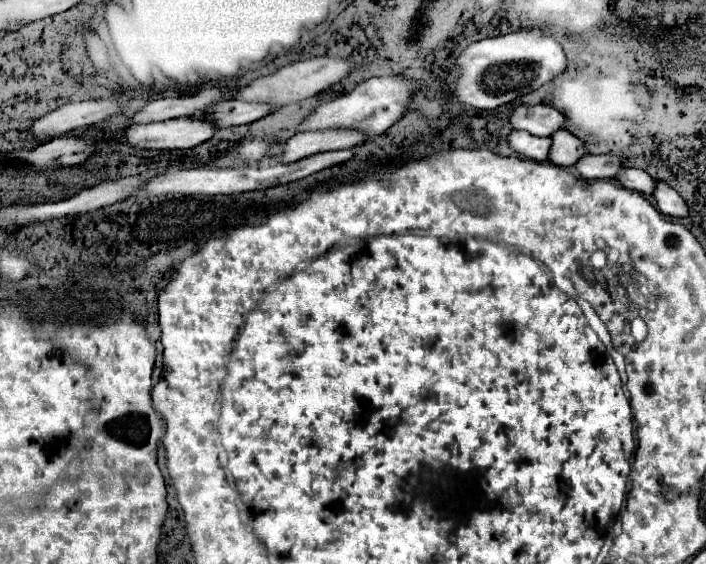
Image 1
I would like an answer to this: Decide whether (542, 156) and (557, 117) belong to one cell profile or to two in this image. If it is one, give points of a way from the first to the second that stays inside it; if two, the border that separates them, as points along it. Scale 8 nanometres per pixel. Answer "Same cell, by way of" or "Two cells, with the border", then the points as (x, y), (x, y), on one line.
Two cells, with the border (513, 129), (526, 131), (530, 134), (533, 134), (534, 136), (552, 137)

